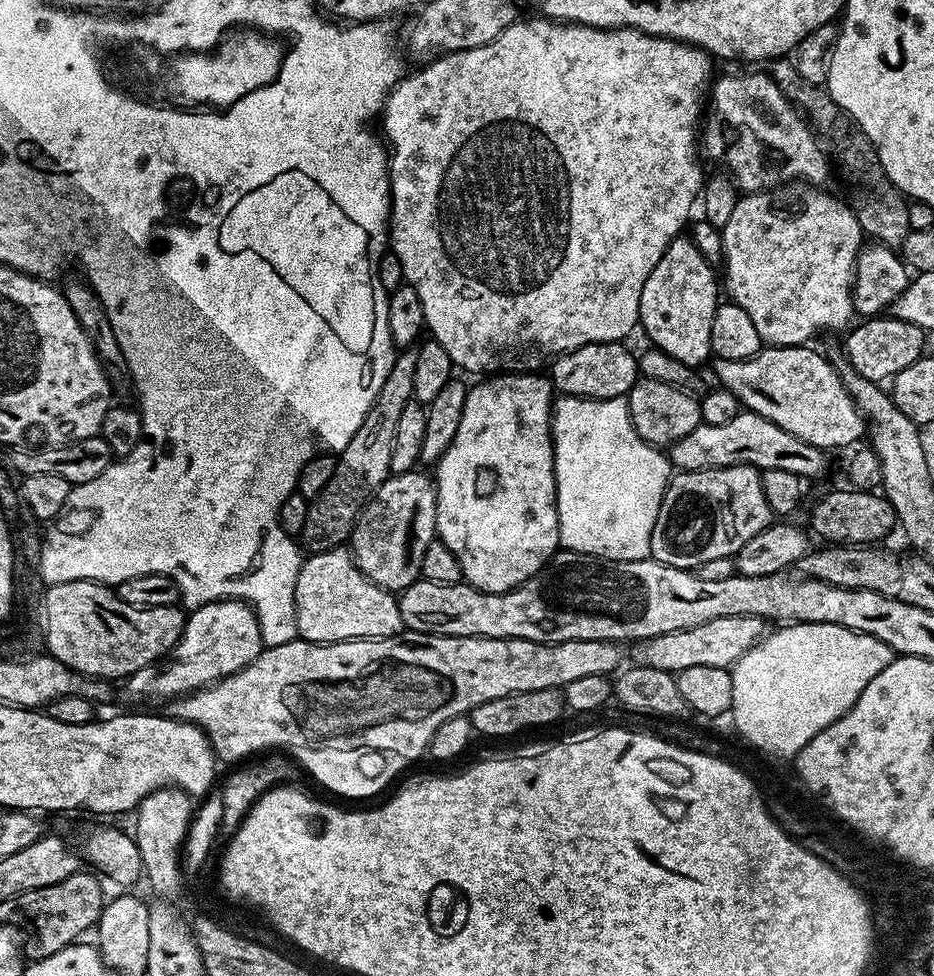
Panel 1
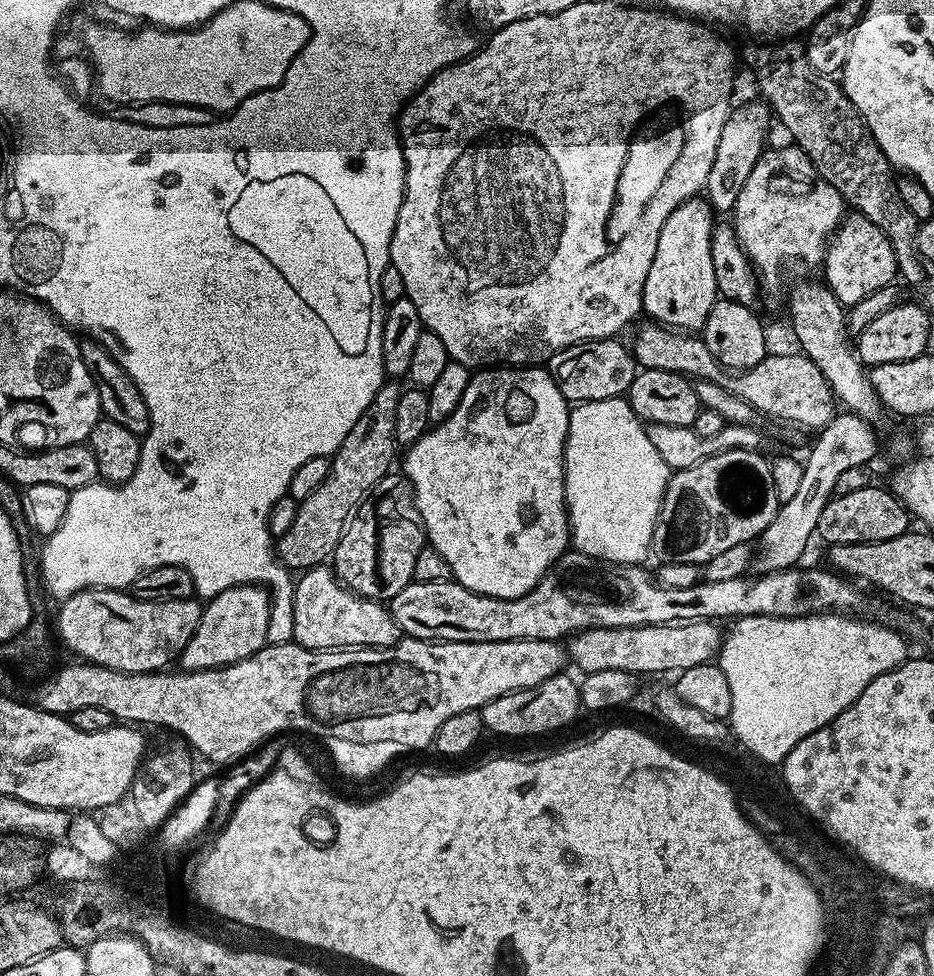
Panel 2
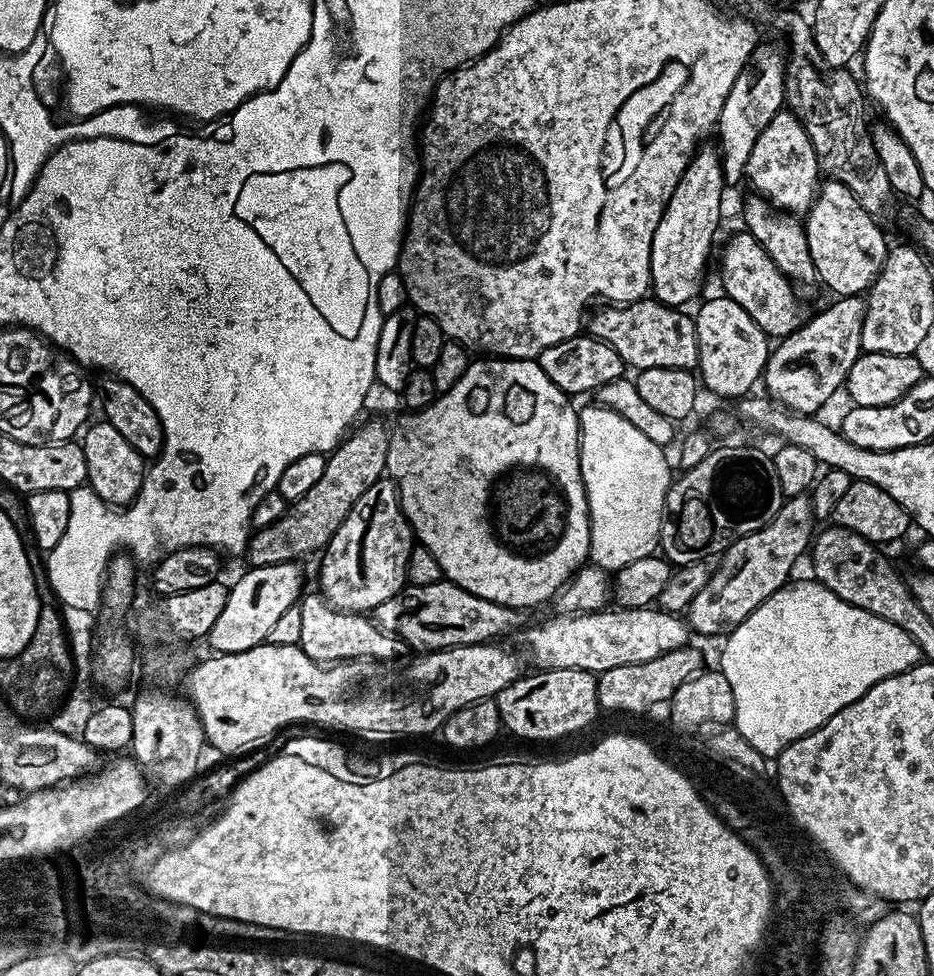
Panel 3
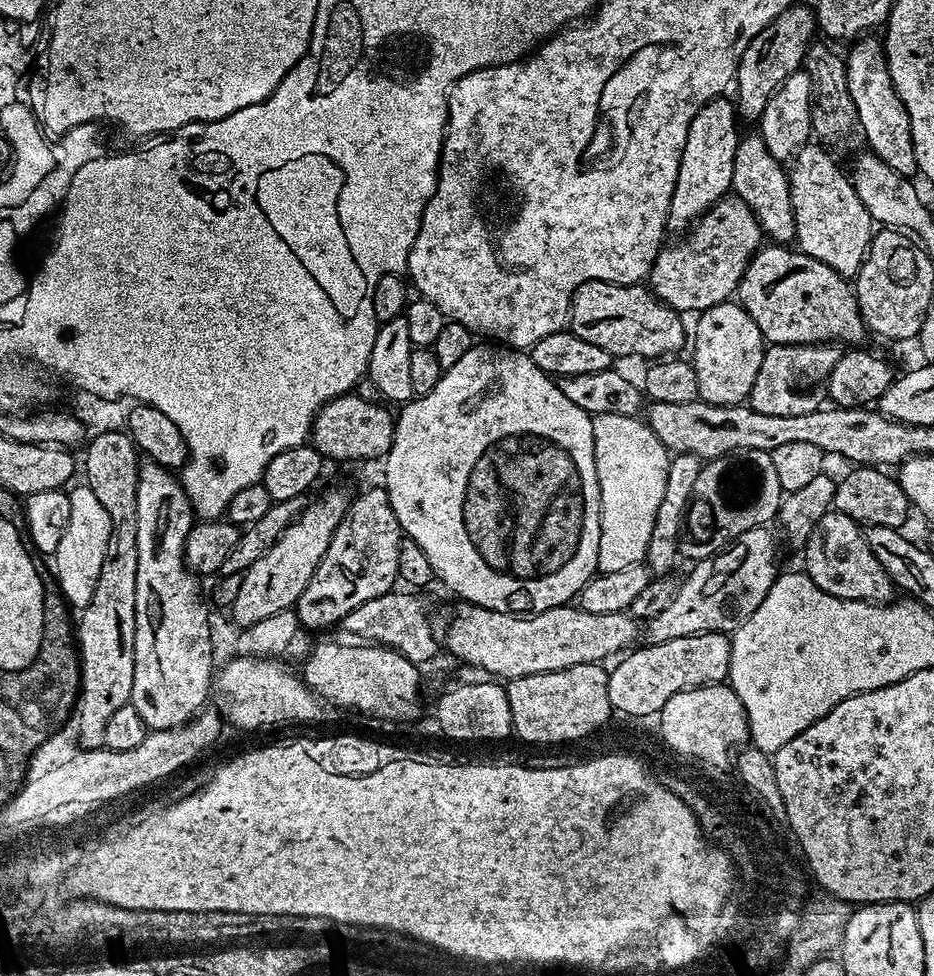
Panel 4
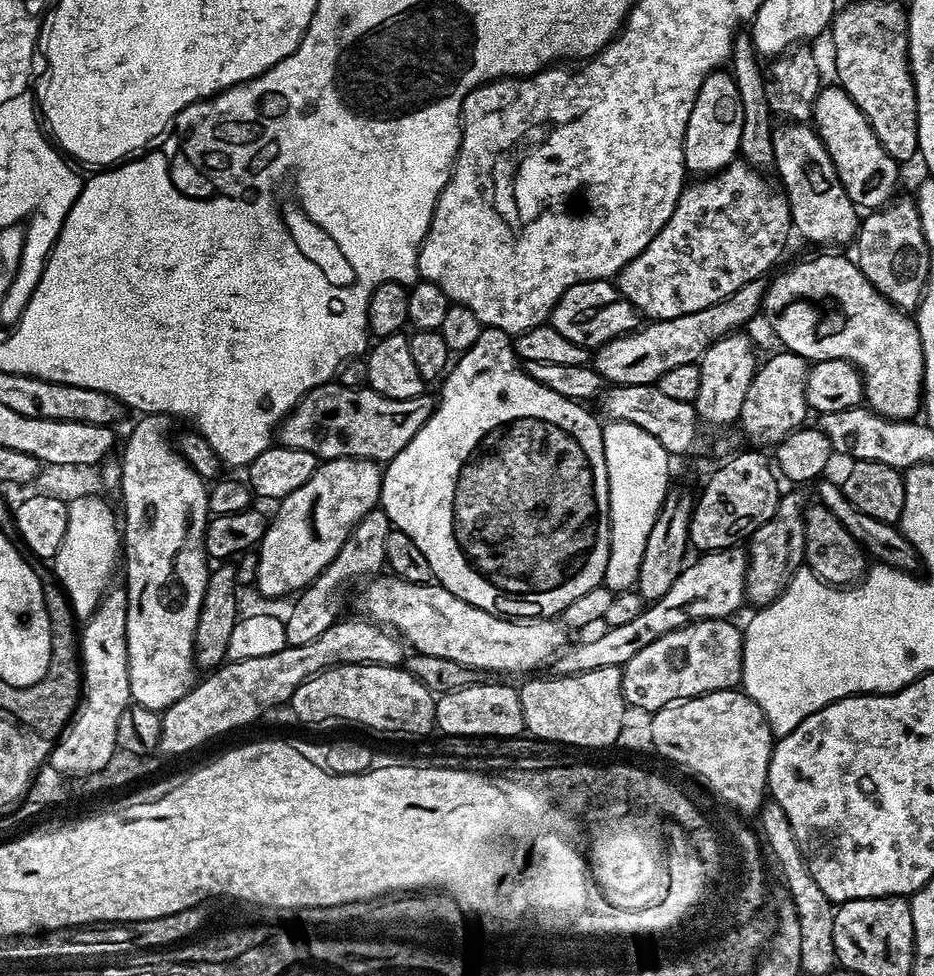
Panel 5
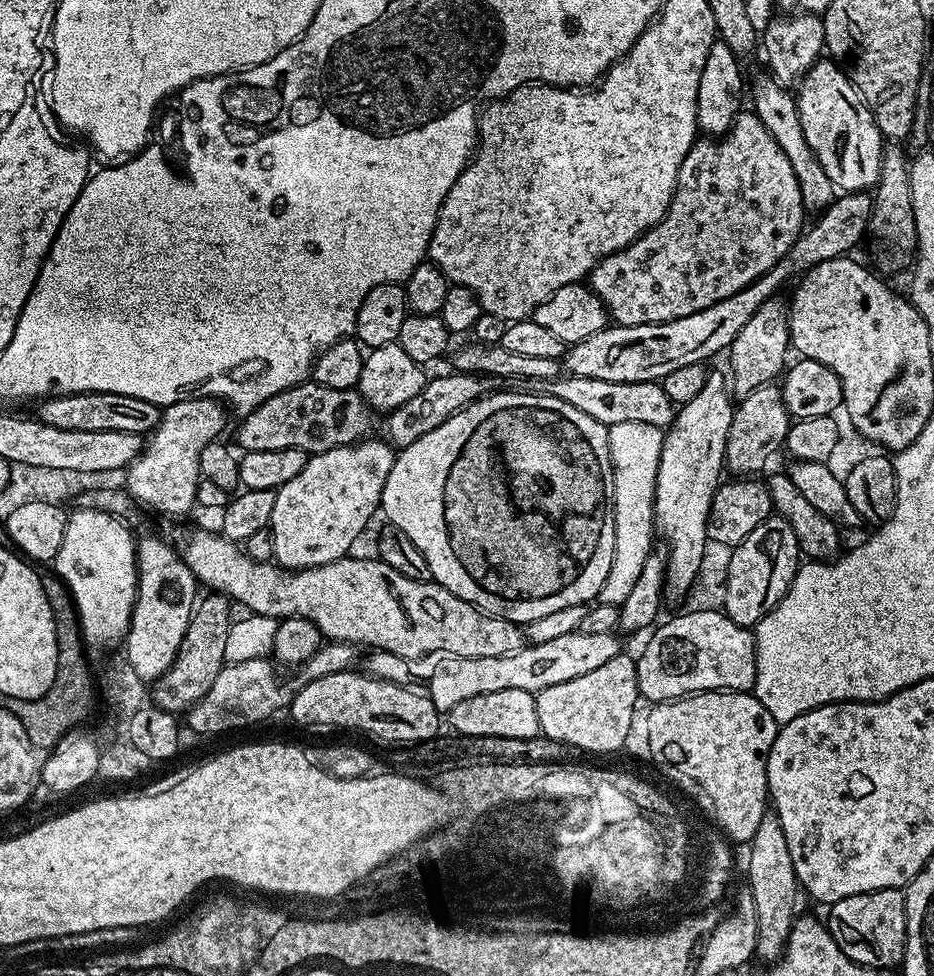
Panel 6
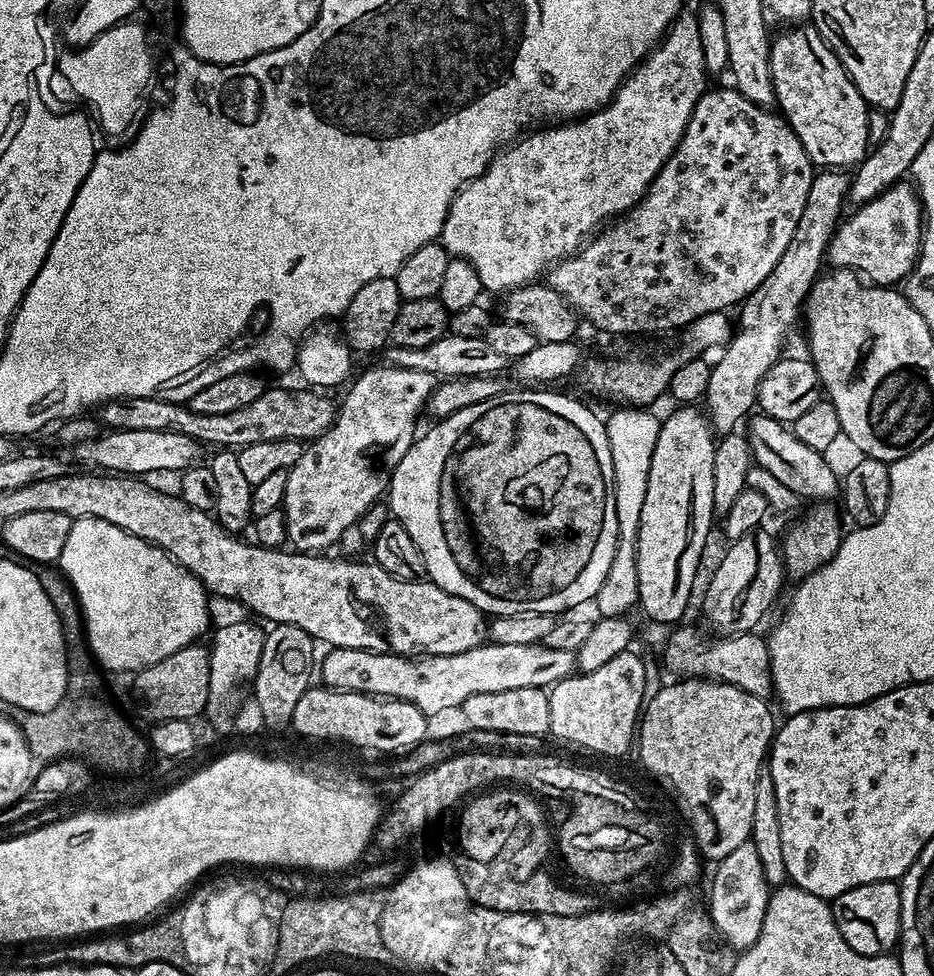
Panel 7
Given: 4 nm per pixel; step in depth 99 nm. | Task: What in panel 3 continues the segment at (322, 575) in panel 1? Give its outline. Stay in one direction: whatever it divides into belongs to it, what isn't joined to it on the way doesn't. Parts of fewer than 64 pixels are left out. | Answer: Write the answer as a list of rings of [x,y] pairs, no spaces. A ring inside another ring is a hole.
[[[319,594],[307,596],[305,595],[298,604],[300,621],[302,622],[298,647],[312,660],[317,660],[320,664],[361,658],[392,662],[397,659],[395,656],[400,656],[406,652],[403,640],[385,632],[367,615],[339,612],[337,608],[331,608],[323,596]]]

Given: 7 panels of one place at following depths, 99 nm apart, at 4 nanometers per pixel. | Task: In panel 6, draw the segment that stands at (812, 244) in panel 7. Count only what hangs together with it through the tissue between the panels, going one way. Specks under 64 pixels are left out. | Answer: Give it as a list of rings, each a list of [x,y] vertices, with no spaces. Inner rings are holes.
[[[777,294],[758,308],[749,322],[740,330],[728,349],[730,356],[729,389],[731,395],[738,400],[753,393],[760,386],[773,383],[785,371],[790,353],[789,338],[789,301]]]

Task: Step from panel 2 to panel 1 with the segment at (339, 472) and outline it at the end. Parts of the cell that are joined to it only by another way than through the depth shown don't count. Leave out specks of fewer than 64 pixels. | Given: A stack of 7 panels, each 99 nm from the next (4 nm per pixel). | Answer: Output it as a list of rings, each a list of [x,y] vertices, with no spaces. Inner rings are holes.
[[[415,347],[397,351],[396,360],[390,366],[390,374],[386,374],[382,390],[378,390],[366,418],[362,418],[358,434],[354,434],[354,438],[350,438],[350,442],[336,456],[334,478],[330,478],[326,490],[322,490],[318,498],[310,501],[306,510],[306,526],[302,526],[302,534],[298,537],[299,543],[309,553],[341,547],[351,537],[364,505],[392,472],[390,450],[394,442],[394,430],[398,426],[402,409],[413,400],[414,369],[418,363],[416,351]]]

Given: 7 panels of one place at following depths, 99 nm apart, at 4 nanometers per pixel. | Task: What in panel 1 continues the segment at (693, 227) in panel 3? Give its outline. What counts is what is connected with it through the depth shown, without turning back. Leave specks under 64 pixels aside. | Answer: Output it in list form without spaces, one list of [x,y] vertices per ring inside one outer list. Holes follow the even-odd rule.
[[[681,234],[668,243],[668,249],[658,258],[658,266],[650,270],[646,286],[642,286],[638,324],[641,329],[644,327],[656,348],[690,368],[699,369],[713,355],[710,330],[721,300],[717,269],[709,264],[691,238]]]

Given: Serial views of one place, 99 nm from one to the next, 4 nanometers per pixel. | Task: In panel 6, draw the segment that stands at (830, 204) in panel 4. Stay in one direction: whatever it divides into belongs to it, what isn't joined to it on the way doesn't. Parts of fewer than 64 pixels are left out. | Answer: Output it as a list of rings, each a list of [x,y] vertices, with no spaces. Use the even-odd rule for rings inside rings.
[[[767,74],[751,77],[750,96],[752,92],[751,111],[770,130],[770,138],[782,146],[782,154],[790,158],[790,167],[794,169],[794,178],[798,178],[798,186],[802,190],[802,202],[805,209],[824,210],[832,203],[834,199],[834,189],[830,178],[826,178],[826,170],[822,170],[822,162],[814,158],[814,150],[810,150],[810,142],[806,142],[806,134],[802,134],[802,120],[798,118],[798,108],[796,106],[796,97],[785,85],[779,84]]]

